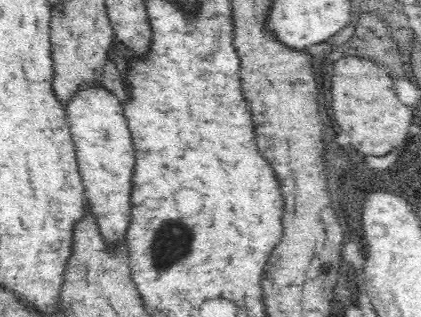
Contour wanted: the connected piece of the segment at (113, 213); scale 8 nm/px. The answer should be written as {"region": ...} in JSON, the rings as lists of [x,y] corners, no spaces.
{"region":[[[84,86],[63,107],[73,141],[77,171],[92,201],[92,214],[96,214],[108,244],[125,241],[124,233],[127,233],[132,219],[130,195],[135,153],[123,104],[104,86]]]}

